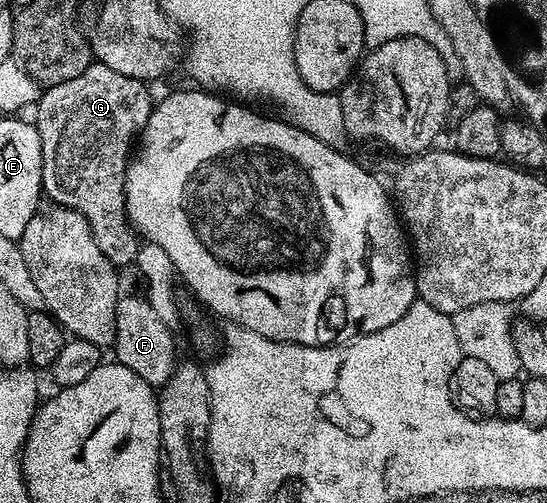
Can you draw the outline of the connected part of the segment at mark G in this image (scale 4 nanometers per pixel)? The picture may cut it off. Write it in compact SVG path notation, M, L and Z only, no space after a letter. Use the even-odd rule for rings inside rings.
M93 64L86 68L86 72L82 72L82 76L66 80L66 84L47 87L34 106L34 121L42 140L44 194L52 197L49 199L55 205L76 210L82 215L86 224L90 224L94 244L102 248L102 256L106 256L106 260L110 260L117 268L131 267L142 245L128 219L124 189L134 143L139 139L154 105L154 98L148 95L148 89L145 83L130 76L122 76L122 72L114 72L114 68Z

